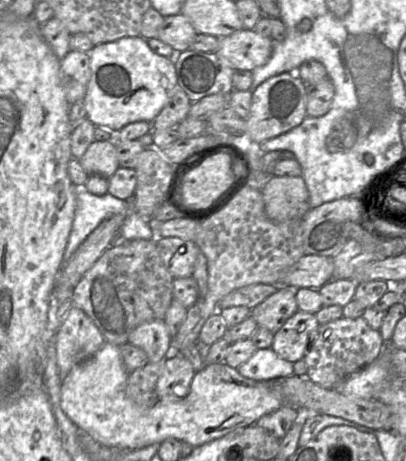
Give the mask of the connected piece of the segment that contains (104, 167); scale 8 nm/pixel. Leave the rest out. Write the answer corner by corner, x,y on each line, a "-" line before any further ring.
93,141
79,161
89,176
100,175
109,179
119,168
115,141

